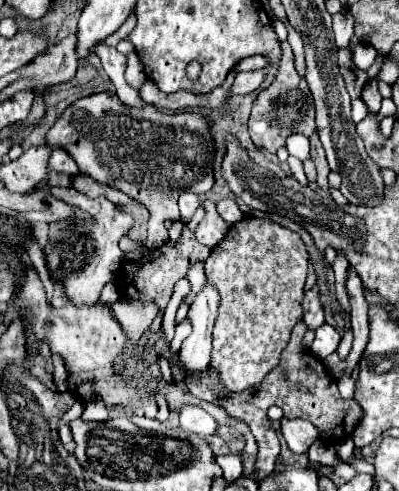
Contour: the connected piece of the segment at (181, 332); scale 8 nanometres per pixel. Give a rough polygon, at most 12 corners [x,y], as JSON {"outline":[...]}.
{"outline":[[181,321],[175,327],[171,351],[179,351],[183,339],[191,333],[191,321]]}

